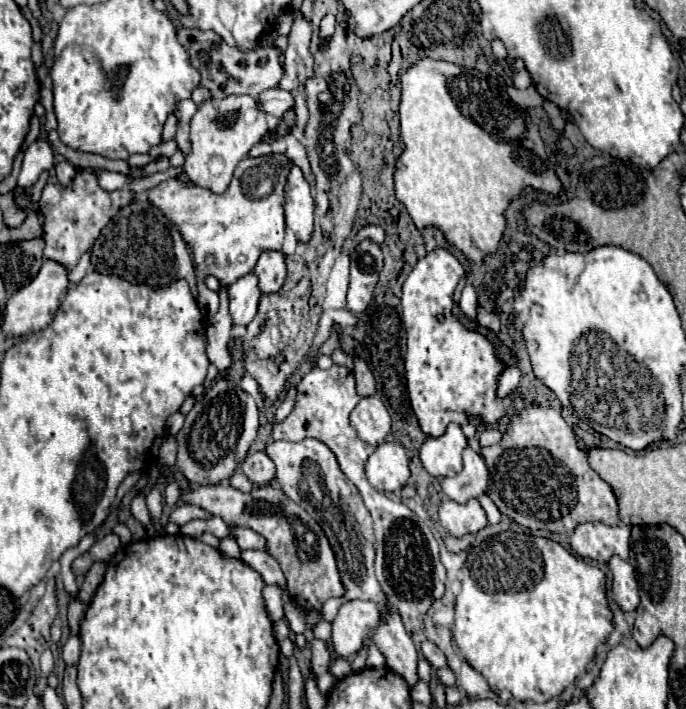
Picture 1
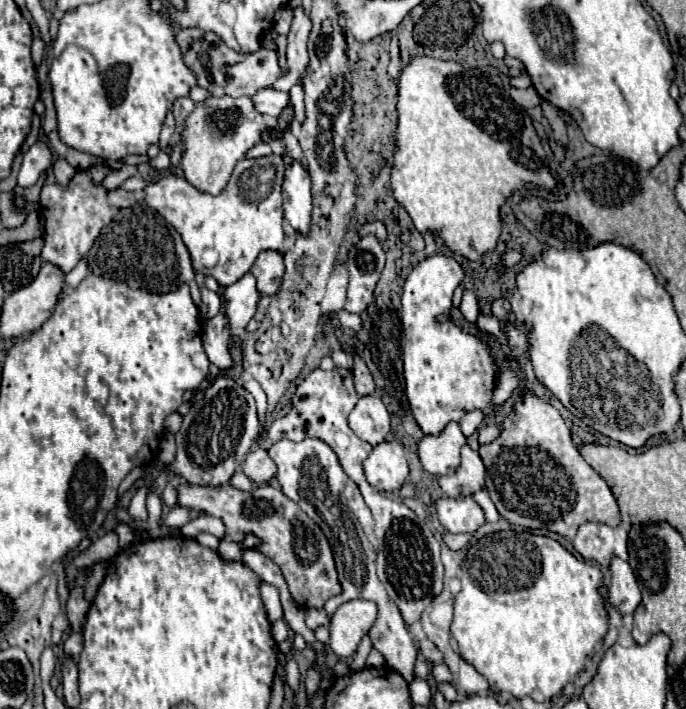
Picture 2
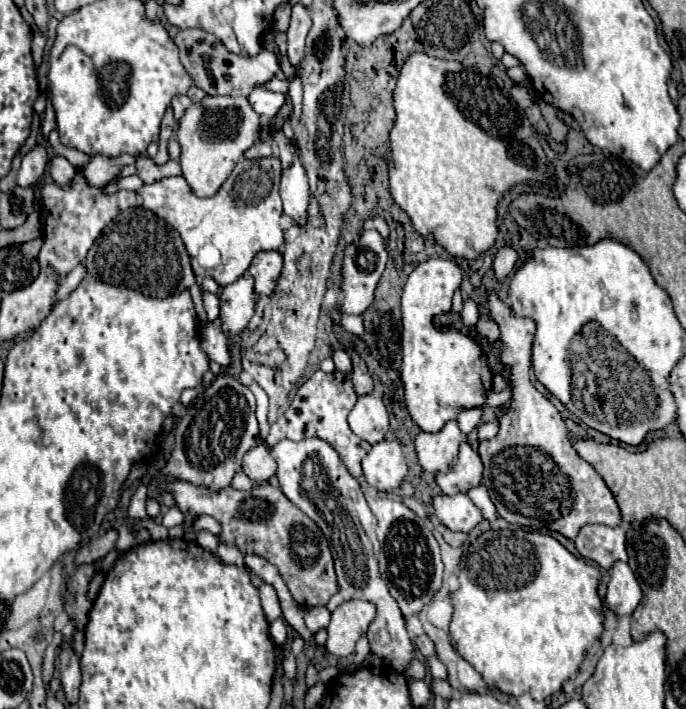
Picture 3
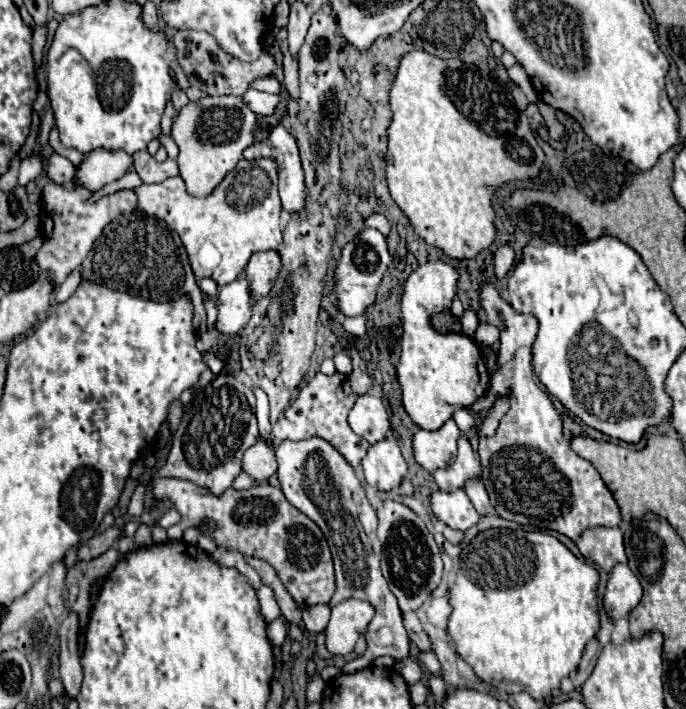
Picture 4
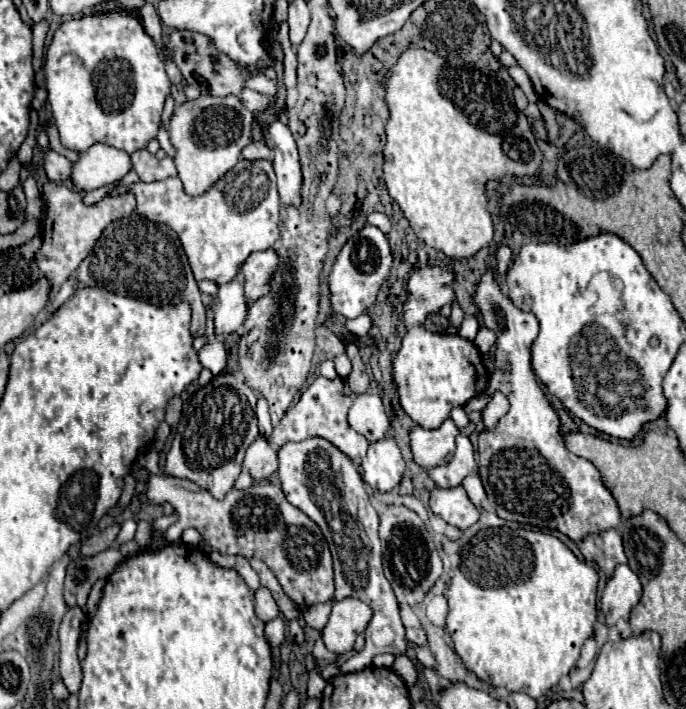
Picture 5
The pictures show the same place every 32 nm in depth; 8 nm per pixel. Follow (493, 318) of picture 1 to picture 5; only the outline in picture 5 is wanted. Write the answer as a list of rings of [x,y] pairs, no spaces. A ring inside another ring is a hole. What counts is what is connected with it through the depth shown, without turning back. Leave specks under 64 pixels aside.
[[[480,326],[478,334],[474,338],[474,344],[476,344],[476,348],[480,350],[480,354],[484,358],[488,356],[488,350],[494,346],[494,342],[496,342],[496,332],[492,328],[488,328],[488,326]]]

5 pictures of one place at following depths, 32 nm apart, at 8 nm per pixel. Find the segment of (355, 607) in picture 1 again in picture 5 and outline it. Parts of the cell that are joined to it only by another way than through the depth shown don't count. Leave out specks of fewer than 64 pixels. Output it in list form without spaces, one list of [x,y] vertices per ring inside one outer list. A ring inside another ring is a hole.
[[[344,598],[332,606],[328,624],[322,630],[324,644],[334,654],[346,654],[354,648],[356,636],[362,634],[372,618],[372,608],[358,598]]]

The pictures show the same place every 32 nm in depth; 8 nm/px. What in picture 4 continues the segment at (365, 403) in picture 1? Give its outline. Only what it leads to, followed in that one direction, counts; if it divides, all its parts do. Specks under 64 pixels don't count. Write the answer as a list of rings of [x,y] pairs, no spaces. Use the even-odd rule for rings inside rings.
[[[362,394],[358,396],[354,408],[348,414],[350,428],[368,440],[370,444],[376,444],[384,440],[386,432],[390,430],[390,420],[386,414],[386,408],[378,396]]]

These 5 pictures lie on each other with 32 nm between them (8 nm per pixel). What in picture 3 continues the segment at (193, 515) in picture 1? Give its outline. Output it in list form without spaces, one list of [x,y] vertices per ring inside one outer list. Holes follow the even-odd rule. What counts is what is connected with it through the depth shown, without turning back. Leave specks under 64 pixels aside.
[[[174,506],[174,508],[170,508],[170,510],[164,514],[164,518],[162,518],[162,526],[166,526],[166,528],[182,526],[184,520],[186,520],[186,514],[184,514],[180,508]]]

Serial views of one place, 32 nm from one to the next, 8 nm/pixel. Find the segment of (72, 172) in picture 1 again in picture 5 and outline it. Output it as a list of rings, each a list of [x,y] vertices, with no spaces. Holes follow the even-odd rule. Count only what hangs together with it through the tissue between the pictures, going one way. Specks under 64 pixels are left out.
[[[54,150],[44,156],[44,170],[46,176],[58,184],[68,184],[72,178],[72,162]]]

